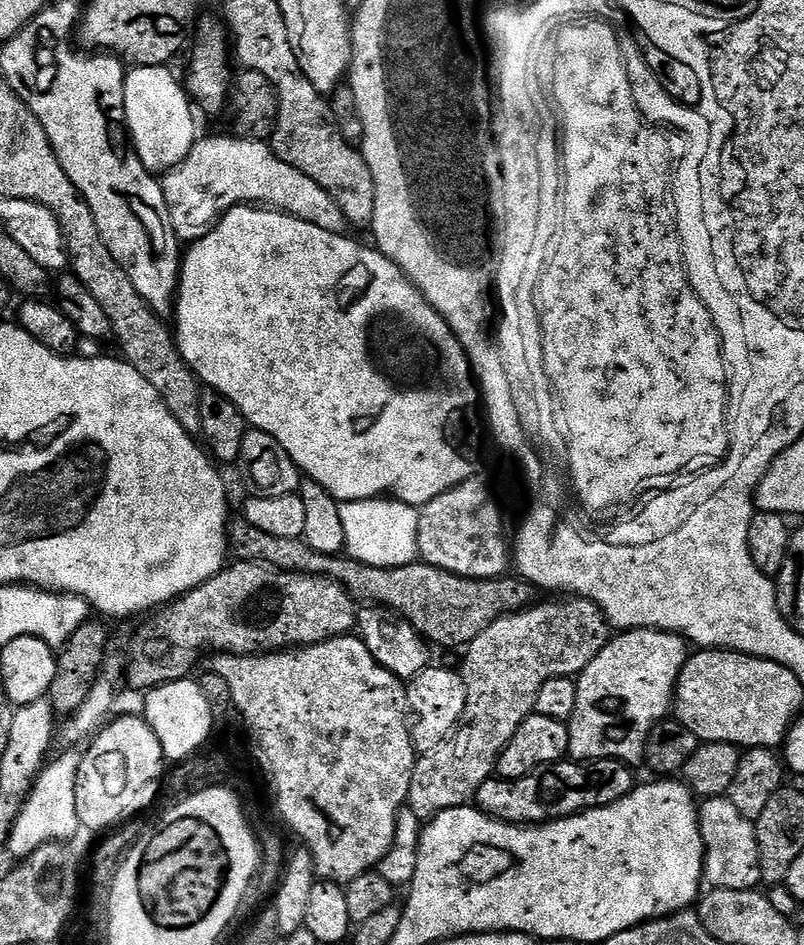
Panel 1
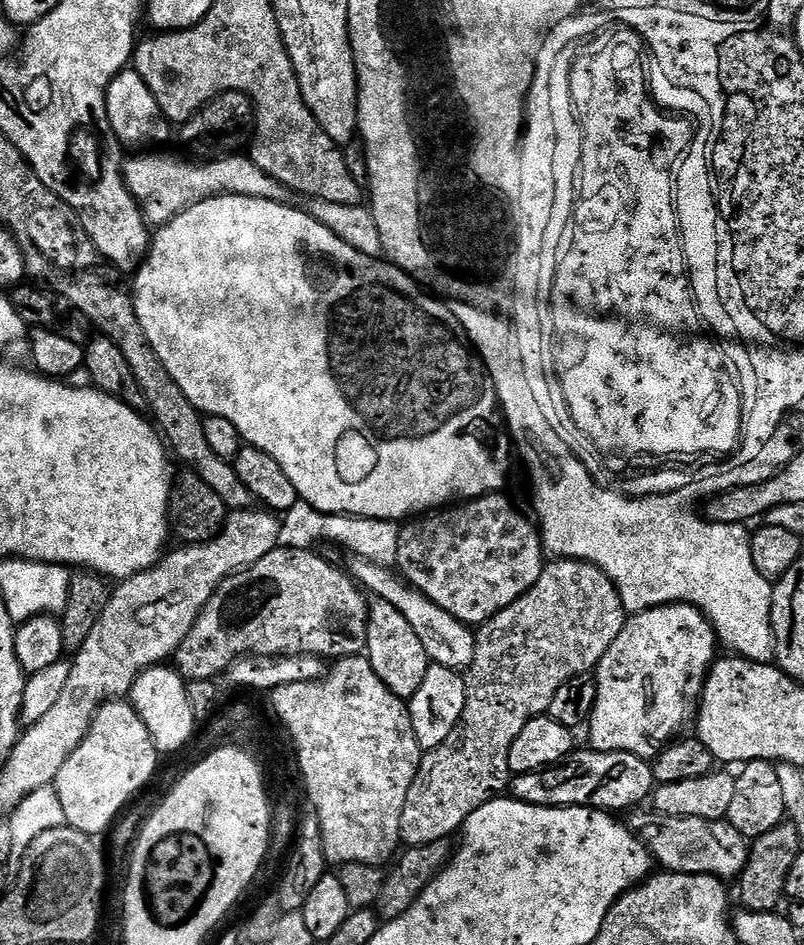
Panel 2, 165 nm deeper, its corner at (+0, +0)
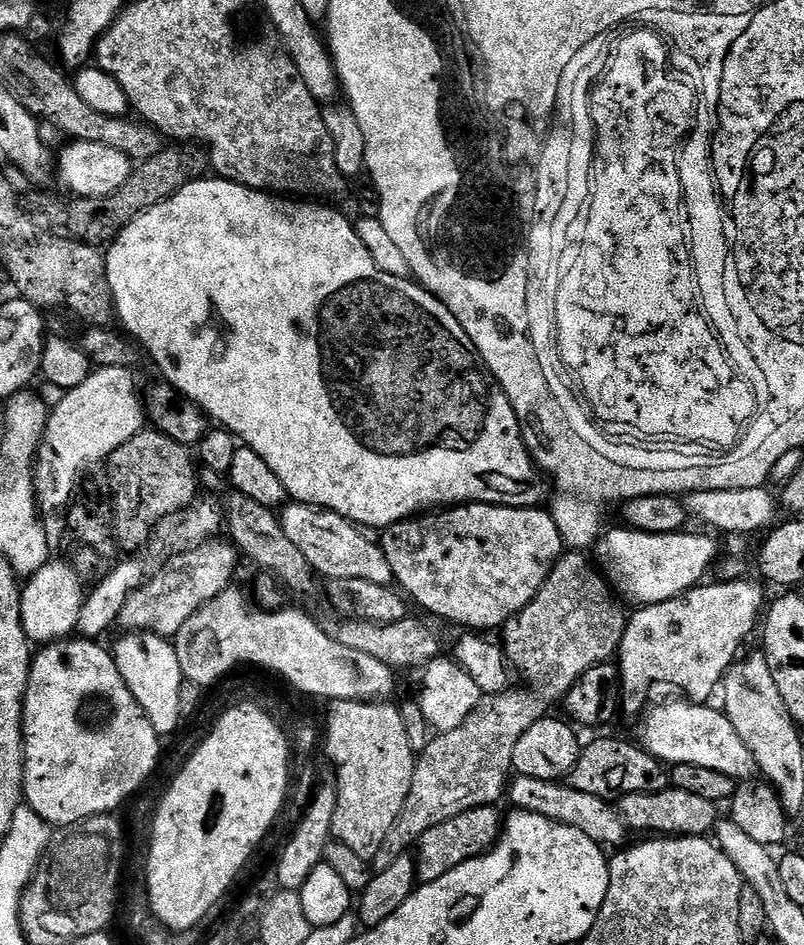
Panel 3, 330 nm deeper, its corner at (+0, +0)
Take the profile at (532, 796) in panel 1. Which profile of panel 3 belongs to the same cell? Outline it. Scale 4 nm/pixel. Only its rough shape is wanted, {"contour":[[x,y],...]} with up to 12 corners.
{"contour":[[639,743],[583,745],[566,778],[606,802],[660,792],[670,772]]}

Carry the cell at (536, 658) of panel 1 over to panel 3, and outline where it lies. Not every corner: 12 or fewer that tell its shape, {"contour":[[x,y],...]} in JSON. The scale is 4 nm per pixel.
{"contour":[[565,551],[504,623],[528,683],[417,755],[386,870],[441,822],[499,805],[518,738],[619,653],[629,617]]}

